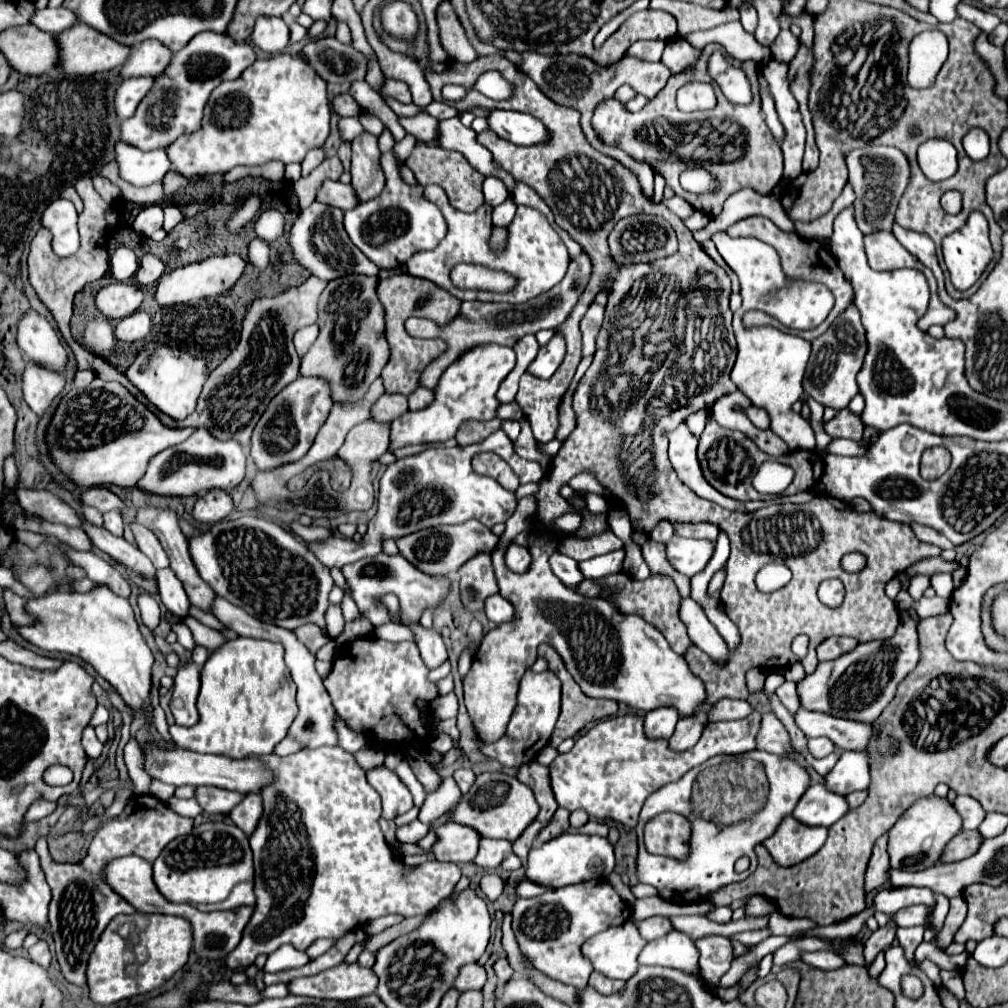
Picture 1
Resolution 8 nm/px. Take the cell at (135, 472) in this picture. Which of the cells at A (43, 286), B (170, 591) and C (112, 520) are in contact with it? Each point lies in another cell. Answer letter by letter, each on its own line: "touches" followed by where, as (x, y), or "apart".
A: touches (125, 387)
B: apart
C: apart

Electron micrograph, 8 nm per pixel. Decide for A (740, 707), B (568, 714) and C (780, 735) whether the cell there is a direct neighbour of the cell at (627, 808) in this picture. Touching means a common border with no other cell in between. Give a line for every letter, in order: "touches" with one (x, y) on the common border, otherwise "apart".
A: touches (730, 719)
B: touches (603, 719)
C: touches (757, 732)

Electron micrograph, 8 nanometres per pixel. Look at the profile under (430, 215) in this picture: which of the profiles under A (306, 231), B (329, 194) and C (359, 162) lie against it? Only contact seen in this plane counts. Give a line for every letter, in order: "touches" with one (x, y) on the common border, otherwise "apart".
A: touches (356, 245)
B: touches (351, 208)
C: touches (384, 183)

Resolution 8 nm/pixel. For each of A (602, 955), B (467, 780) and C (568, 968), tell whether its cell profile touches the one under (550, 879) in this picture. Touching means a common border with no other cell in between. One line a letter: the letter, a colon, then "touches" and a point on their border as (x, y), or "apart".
A: apart
B: apart
C: touches (578, 883)

